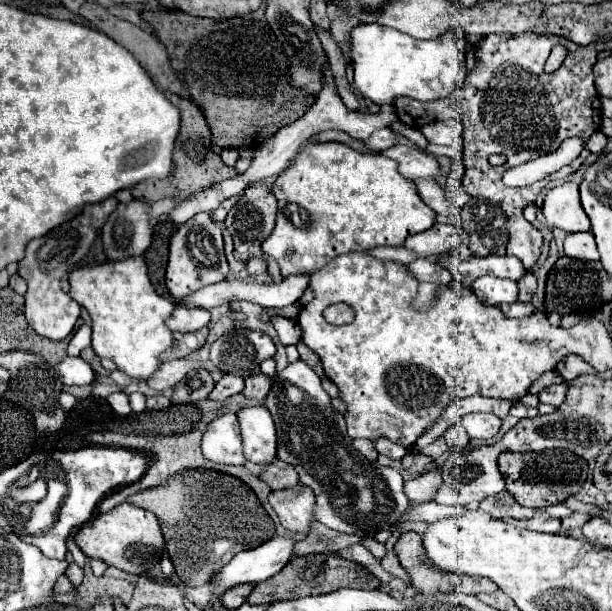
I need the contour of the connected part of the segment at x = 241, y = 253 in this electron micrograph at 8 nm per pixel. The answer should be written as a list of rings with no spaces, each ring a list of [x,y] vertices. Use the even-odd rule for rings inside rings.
[[[264,182],[252,184],[250,188],[246,188],[246,192],[242,194],[242,198],[236,202],[236,206],[228,212],[226,218],[226,228],[232,234],[234,240],[234,258],[240,262],[246,262],[248,258],[264,258],[268,262],[268,274],[272,276],[272,280],[280,282],[280,272],[278,272],[278,264],[266,256],[262,252],[262,242],[270,236],[270,232],[274,230],[274,222],[276,222],[276,200],[274,194],[268,190],[268,186]]]

